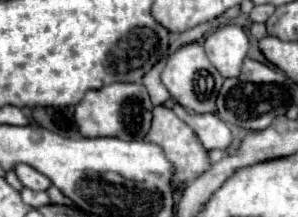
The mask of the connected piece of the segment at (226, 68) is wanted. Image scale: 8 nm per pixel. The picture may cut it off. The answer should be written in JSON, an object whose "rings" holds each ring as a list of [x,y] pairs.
{"rings":[[[226,24],[204,40],[204,50],[224,78],[238,76],[242,60],[248,54],[248,36],[242,26]]]}

